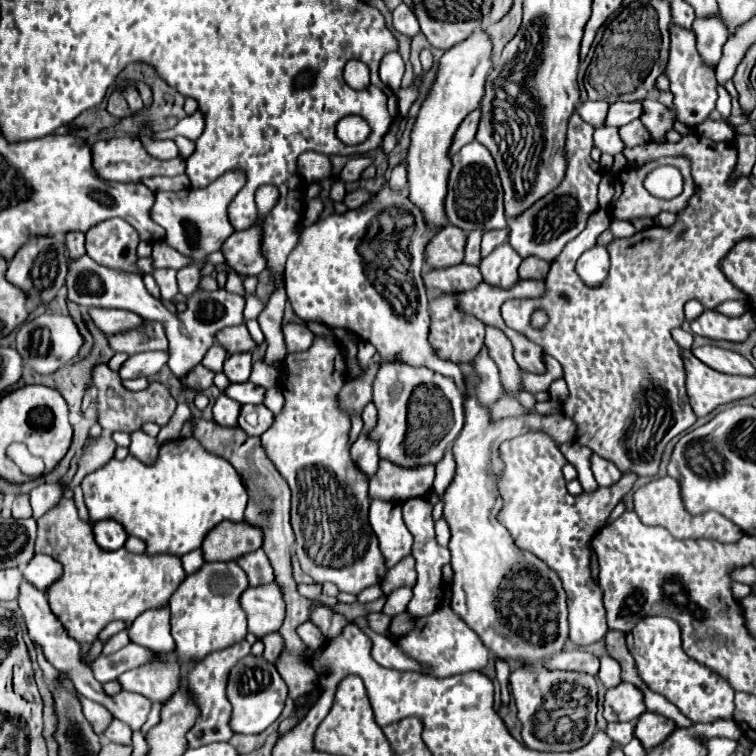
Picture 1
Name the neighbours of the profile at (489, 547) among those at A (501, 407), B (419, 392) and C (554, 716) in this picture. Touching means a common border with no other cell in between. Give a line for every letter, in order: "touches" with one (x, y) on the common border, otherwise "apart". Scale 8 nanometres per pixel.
A: touches (505, 417)
B: touches (463, 422)
C: touches (529, 666)

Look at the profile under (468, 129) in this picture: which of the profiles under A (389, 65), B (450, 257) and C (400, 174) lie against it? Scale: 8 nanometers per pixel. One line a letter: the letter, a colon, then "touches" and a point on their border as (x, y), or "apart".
A: apart
B: apart
C: apart

